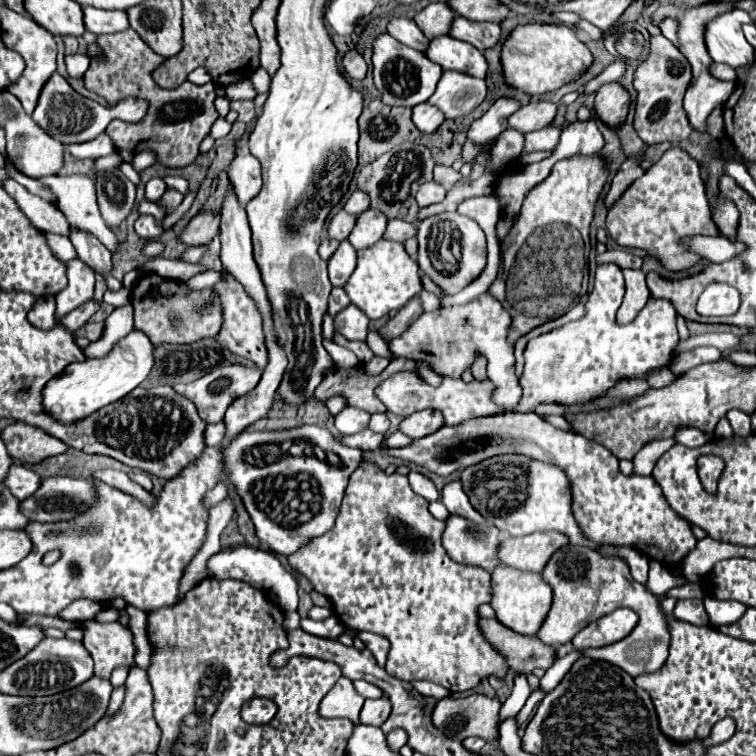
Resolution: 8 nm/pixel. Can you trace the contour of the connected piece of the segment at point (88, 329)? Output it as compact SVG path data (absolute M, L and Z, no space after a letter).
M87 323L75 335L85 335L89 341L97 341L103 335L103 329L105 329L105 323Z

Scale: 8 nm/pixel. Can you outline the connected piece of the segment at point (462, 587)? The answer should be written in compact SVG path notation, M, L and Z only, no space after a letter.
M363 461L349 479L333 531L293 553L289 565L311 583L313 591L331 599L333 611L339 615L341 623L355 631L383 635L391 641L385 665L389 675L403 681L425 679L439 683L453 693L461 693L477 687L481 679L503 679L509 673L509 663L493 649L493 645L489 645L489 641L485 641L479 629L477 609L493 597L491 573L455 563L441 545L443 529L445 521L439 521L429 513L429 503L413 493L407 475L387 475L375 463Z

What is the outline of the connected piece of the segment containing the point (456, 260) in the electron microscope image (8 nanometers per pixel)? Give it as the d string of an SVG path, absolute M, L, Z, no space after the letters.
M441 213L435 217L427 217L419 223L419 267L425 275L429 275L447 295L459 293L467 287L487 263L487 241L483 229L469 217L459 213Z

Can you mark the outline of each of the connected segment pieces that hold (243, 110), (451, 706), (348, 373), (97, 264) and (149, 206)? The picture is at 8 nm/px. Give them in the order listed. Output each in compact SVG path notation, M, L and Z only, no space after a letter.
M233 101L231 103L231 109L235 109L239 113L239 121L247 123L249 127L251 127L251 121L257 117L257 111L255 111L253 101Z
M469 695L469 697L447 697L441 699L433 711L433 723L447 733L447 737L453 737L457 741L463 741L465 737L483 737L487 741L499 737L499 699L489 699L485 695Z
M393 359L389 367L379 375L367 375L363 369L363 363L349 369L339 369L333 365L329 371L323 373L323 381L315 389L313 397L319 403L325 403L335 395L343 395L347 399L347 405L351 407L359 407L369 413L387 413L385 405L377 399L375 389L381 381L389 379L389 375L399 371L417 373L417 365L415 361L409 361L409 359Z
M71 229L71 243L73 247L77 249L79 253L79 259L83 263L87 263L95 273L103 275L105 277L105 285L109 291L119 291L121 289L121 281L115 279L111 275L111 253L89 233L83 233L83 231L77 231L77 229Z
M141 201L139 207L137 207L137 211L139 211L139 215L151 215L151 217L155 217L157 223L161 223L165 219L165 211L157 203L153 203L153 201Z

